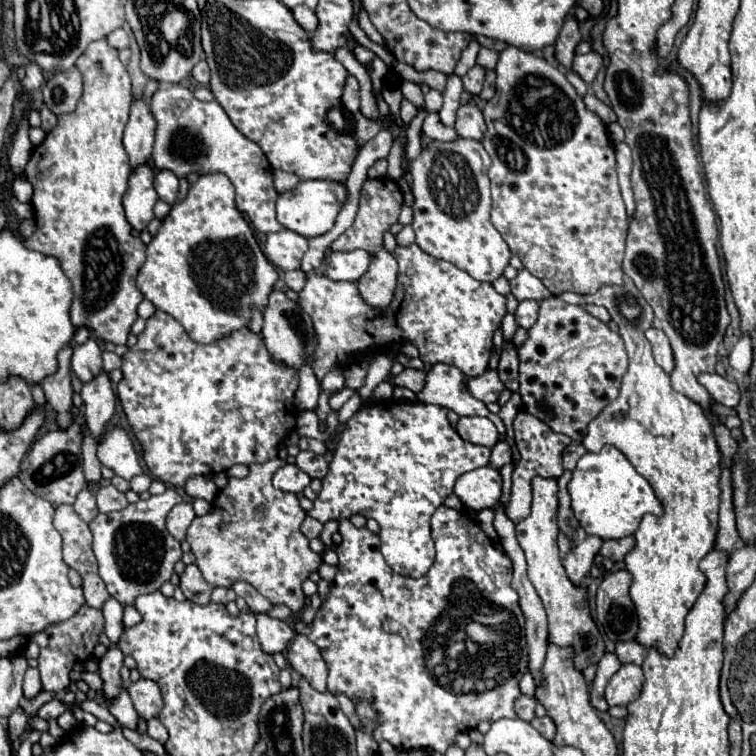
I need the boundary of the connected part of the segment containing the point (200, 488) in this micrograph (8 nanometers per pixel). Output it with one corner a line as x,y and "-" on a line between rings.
193,477
185,485
185,493
191,495
193,499
213,501
215,495
217,495
217,487
215,487
215,483
213,483
211,477

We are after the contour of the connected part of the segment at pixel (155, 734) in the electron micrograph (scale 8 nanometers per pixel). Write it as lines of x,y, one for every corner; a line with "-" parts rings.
151,719
147,723
147,735
153,737
153,739
157,739
159,743
165,743
167,741
167,729
161,725
159,719

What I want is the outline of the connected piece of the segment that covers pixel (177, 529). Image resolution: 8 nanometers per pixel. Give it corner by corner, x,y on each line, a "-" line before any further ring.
179,503
167,515
167,531
177,541
183,541
185,539
185,533
187,533
187,527
191,525
193,519
195,519
195,513
193,513
191,503

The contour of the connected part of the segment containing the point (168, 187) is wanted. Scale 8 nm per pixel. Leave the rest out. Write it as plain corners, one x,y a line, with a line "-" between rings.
161,169
155,175
155,191
159,195
161,201
173,205
179,193
179,177
175,173
171,173
169,169

